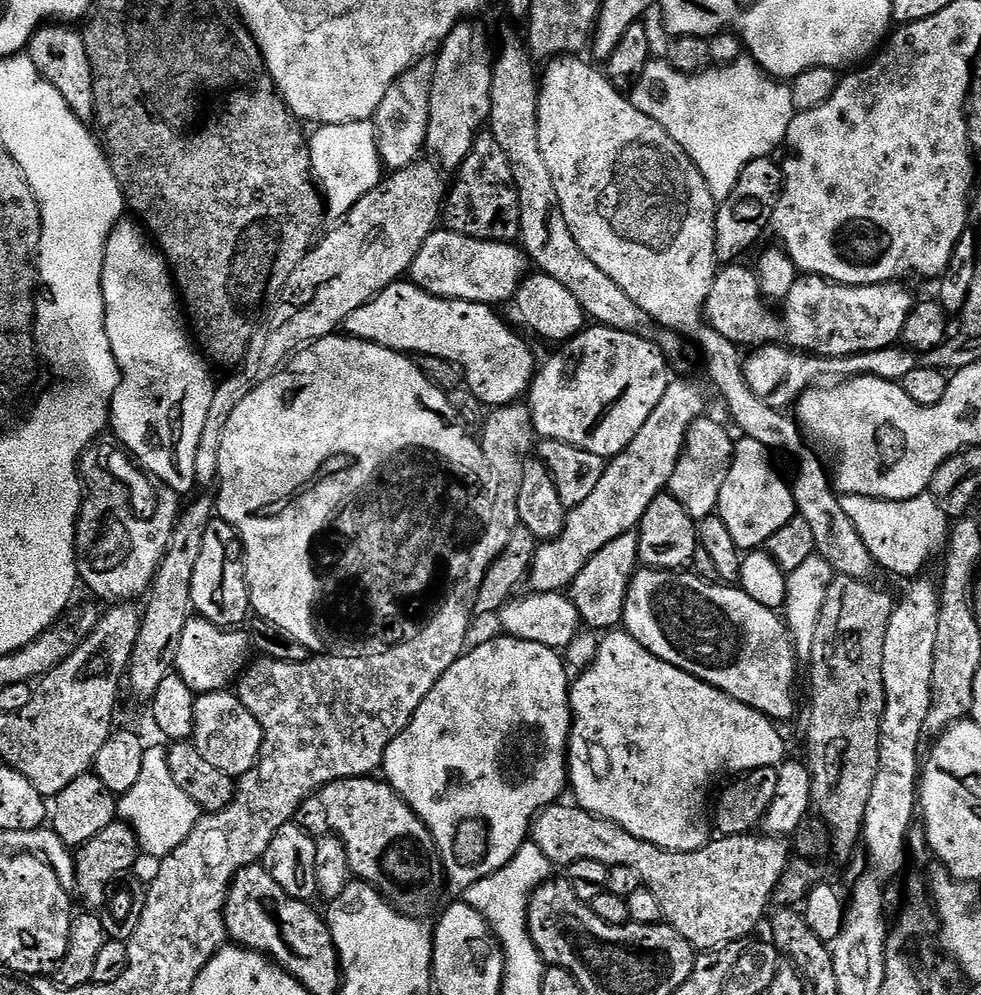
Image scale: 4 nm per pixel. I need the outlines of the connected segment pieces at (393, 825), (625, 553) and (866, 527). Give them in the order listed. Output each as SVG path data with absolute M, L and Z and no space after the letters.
M356 776L352 780L335 780L322 786L302 802L296 812L295 823L316 838L341 836L349 852L351 875L355 879L374 884L381 890L397 888L400 892L390 896L390 900L405 915L428 914L424 912L431 910L444 884L446 888L446 865L440 855L437 837L432 835L432 829L417 816L415 810L392 789L391 784L376 779Z
M631 531L614 538L614 542L606 542L606 546L602 546L602 550L598 550L598 554L594 554L586 566L582 566L578 578L574 578L570 586L570 595L589 629L612 630L623 621L628 587L631 586L640 563L640 538L635 531Z
M928 492L908 500L872 500L868 496L846 494L841 497L841 504L877 563L900 576L917 577L950 537L950 518Z

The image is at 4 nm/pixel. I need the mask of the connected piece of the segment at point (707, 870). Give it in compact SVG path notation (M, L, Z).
M557 802L548 808L545 808L534 821L530 836L535 844L546 854L553 865L567 866L574 862L582 862L583 860L597 860L603 864L607 864L609 868L614 866L634 866L634 870L638 870L638 874L642 874L644 879L644 887L649 888L658 898L658 902L662 902L662 910L664 911L664 920L671 924L674 930L678 930L678 934L682 934L682 938L686 938L686 942L690 942L693 948L700 952L711 952L713 948L724 948L730 942L735 940L747 941L748 935L755 930L760 924L760 919L769 911L770 905L773 903L776 887L782 878L784 871L788 869L790 863L790 855L788 856L787 839L778 836L769 836L767 834L749 834L743 836L725 836L723 838L709 839L703 848L694 850L693 852L671 852L670 850L662 850L658 846L654 846L650 842L644 842L642 838L636 838L634 834L630 834L622 826L615 824L610 820L603 820L601 816L590 814L587 810L579 806L571 806L572 808L563 808L563 803Z

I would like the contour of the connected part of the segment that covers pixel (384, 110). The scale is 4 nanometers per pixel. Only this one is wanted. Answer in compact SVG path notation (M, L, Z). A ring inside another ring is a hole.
M425 58L419 64L412 65L396 79L394 86L386 92L386 98L382 98L382 106L378 106L374 123L377 139L380 141L380 158L385 169L408 168L425 155L427 126L430 123L432 74L431 59Z

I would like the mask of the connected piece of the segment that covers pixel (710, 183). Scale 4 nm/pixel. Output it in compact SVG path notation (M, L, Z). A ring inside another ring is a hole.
M751 56L737 57L721 65L720 69L704 69L699 73L679 72L665 59L649 61L633 85L630 99L636 109L647 117L654 118L663 126L696 168L703 174L707 188L716 203L724 203L733 193L734 186L741 178L742 170L750 162L771 157L774 150L785 145L790 126L796 117L794 96L791 87L771 77Z

